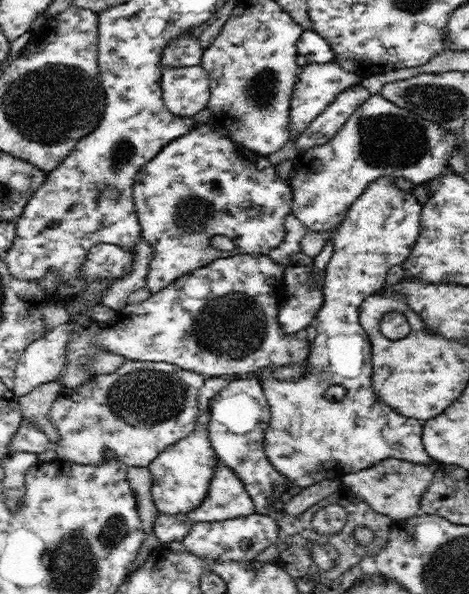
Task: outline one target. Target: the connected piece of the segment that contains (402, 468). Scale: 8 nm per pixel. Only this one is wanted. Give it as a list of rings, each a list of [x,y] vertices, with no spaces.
[[[391,457],[360,472],[345,475],[340,478],[340,482],[354,495],[364,499],[364,503],[368,503],[374,511],[389,516],[394,521],[404,520],[420,514],[422,494],[432,484],[432,478],[437,474],[439,466],[438,462],[427,466]]]

